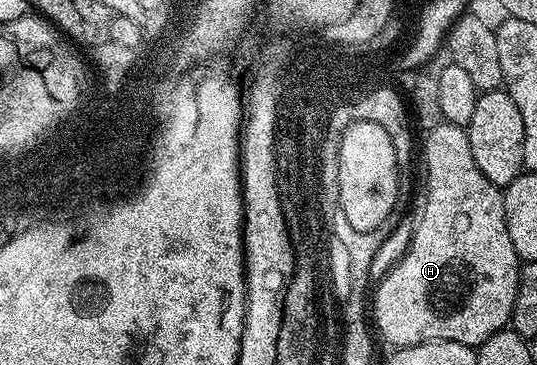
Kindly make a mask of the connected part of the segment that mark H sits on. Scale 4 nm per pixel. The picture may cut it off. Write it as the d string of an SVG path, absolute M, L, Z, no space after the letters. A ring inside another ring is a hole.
M442 122L436 128L425 131L426 137L426 203L422 206L422 215L418 218L418 227L414 230L414 239L406 250L406 255L391 268L386 274L386 279L378 286L378 291L372 294L372 322L382 333L386 342L391 342L391 347L415 346L421 342L455 342L475 348L482 345L496 332L510 326L512 304L516 304L516 284L518 283L518 268L520 259L516 256L516 248L512 248L512 239L508 237L508 224L504 216L504 200L502 190L480 168L476 168L476 160L472 160L472 144L468 144L465 129L454 126L451 122Z

